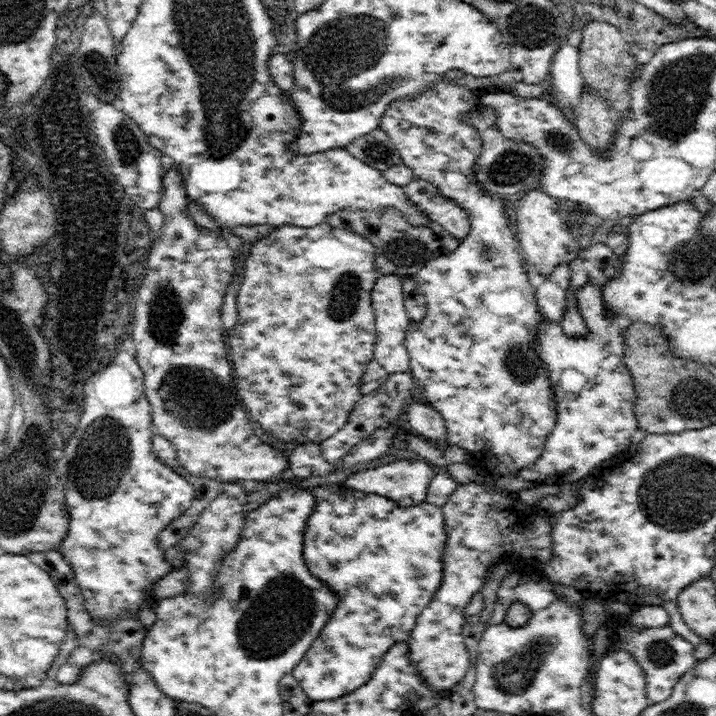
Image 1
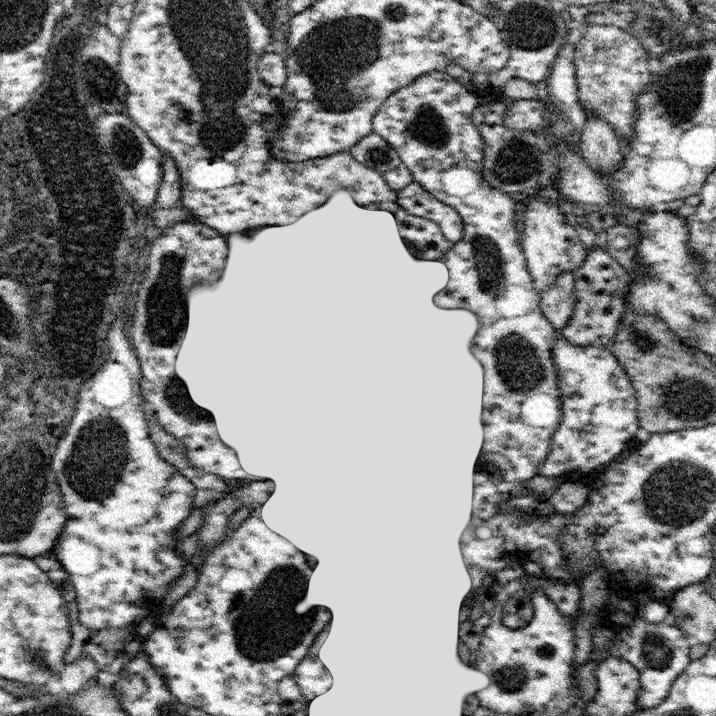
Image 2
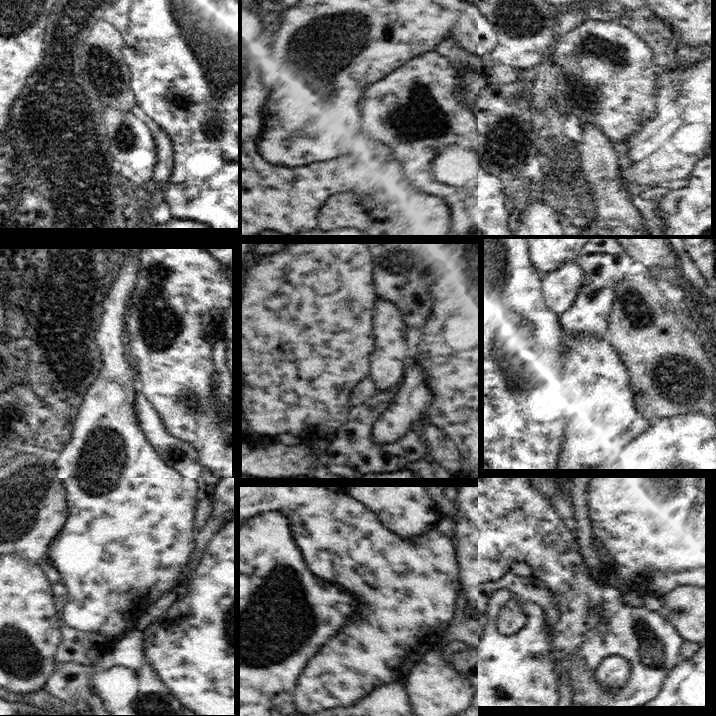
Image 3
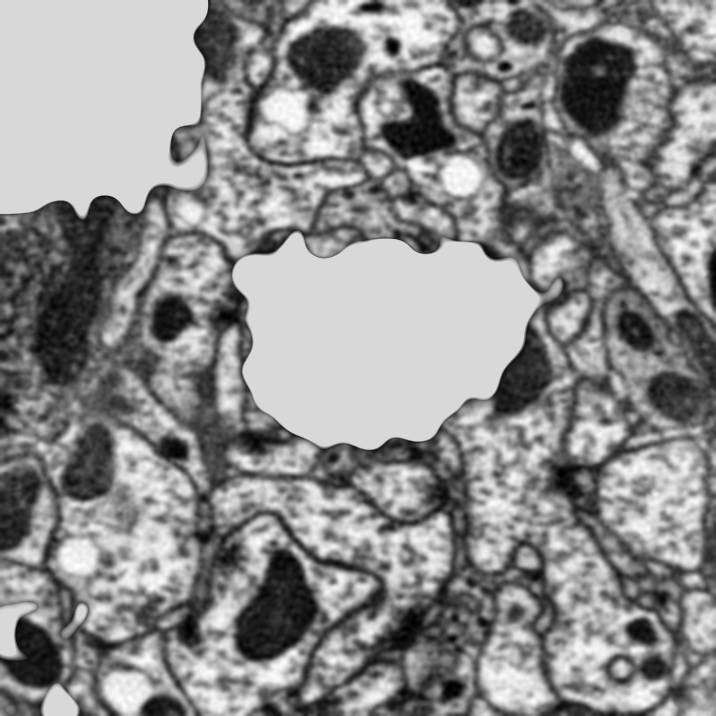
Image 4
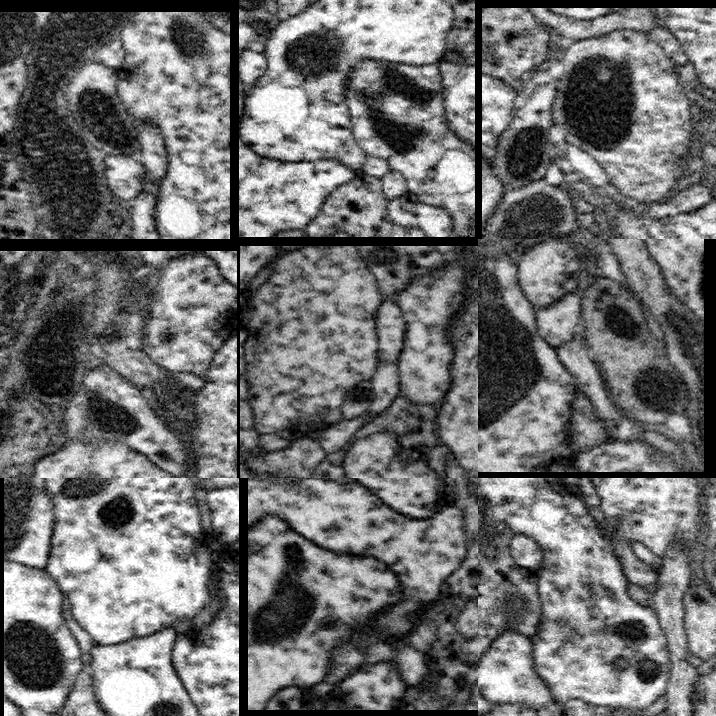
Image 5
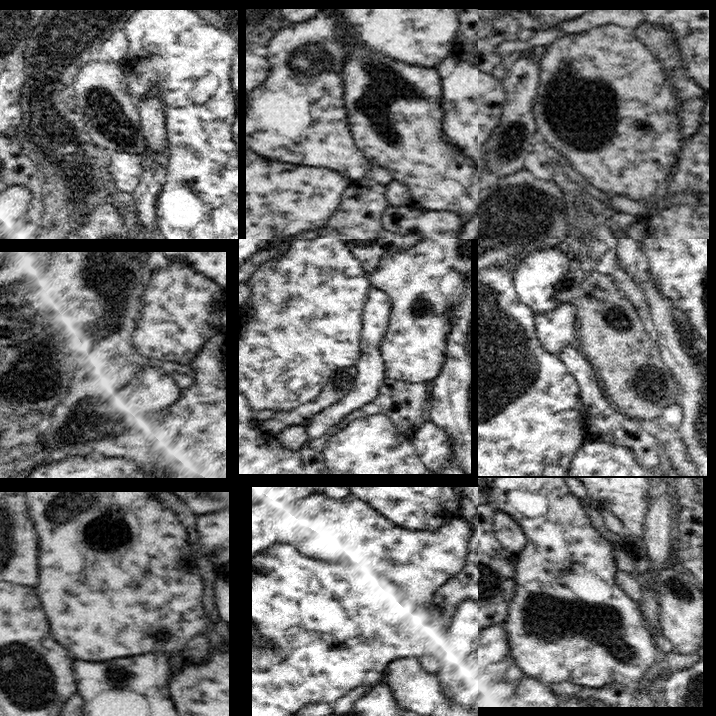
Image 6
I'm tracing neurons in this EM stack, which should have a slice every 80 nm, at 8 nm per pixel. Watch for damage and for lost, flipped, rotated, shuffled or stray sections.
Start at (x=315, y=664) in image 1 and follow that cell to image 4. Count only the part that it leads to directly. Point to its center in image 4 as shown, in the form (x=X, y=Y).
(x=340, y=525)

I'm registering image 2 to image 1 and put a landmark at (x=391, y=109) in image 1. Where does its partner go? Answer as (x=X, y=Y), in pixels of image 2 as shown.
(x=391, y=109)

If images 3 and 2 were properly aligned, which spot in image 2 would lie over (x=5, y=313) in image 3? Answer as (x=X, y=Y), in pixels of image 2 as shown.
(x=15, y=308)

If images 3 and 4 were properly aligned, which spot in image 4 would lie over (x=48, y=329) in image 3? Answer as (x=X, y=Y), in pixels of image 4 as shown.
(x=55, y=323)

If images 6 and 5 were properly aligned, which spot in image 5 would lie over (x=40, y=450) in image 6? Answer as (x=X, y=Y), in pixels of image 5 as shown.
(x=45, y=443)

